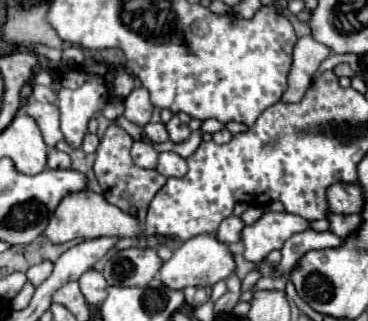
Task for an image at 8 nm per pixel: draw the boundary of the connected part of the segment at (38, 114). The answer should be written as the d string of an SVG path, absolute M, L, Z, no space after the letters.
M28 101L26 113L36 119L48 147L54 147L58 141L64 139L64 135L60 131L60 111L58 111L58 107L54 103Z

